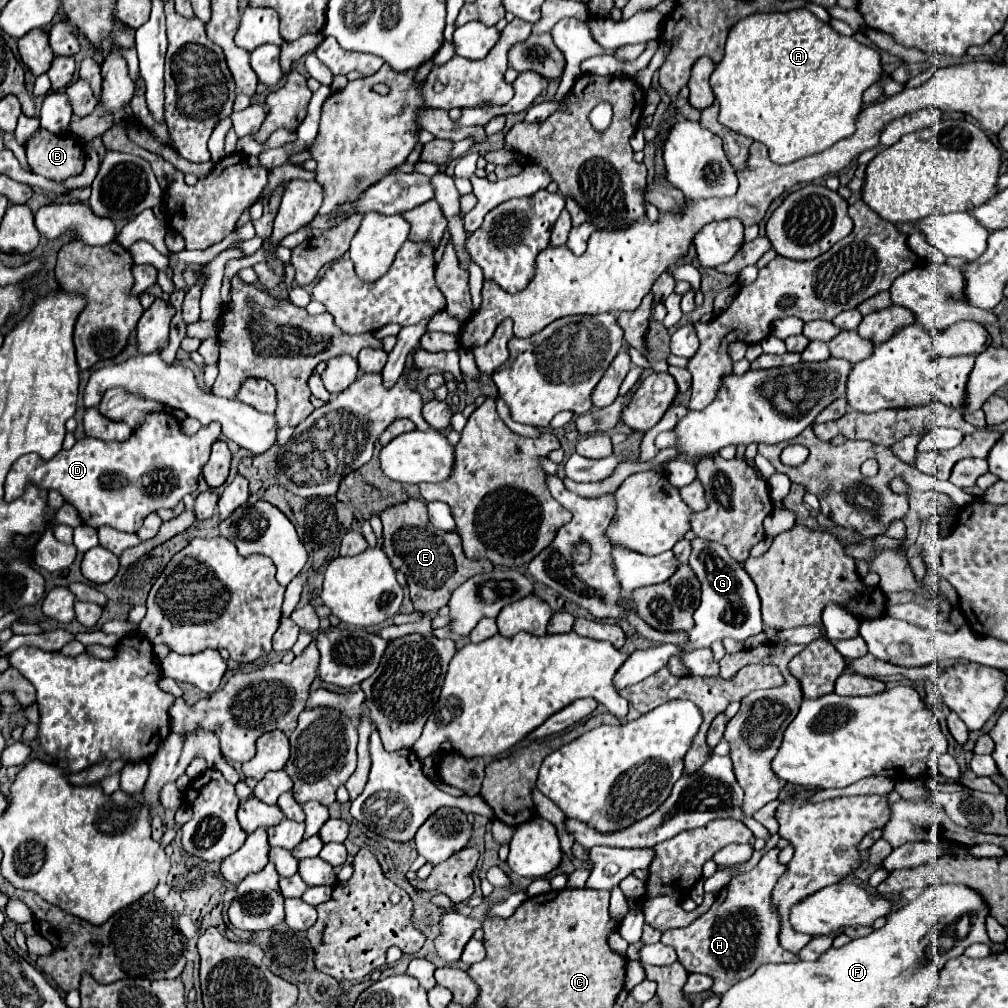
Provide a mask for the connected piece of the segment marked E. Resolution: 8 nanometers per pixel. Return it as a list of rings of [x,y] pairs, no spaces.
[[[406,500],[380,512],[382,520],[382,552],[392,562],[392,568],[402,572],[408,580],[414,610],[434,614],[448,604],[452,588],[460,586],[474,574],[492,572],[488,560],[468,560],[462,552],[456,532],[440,532],[428,520],[426,504],[422,500]]]

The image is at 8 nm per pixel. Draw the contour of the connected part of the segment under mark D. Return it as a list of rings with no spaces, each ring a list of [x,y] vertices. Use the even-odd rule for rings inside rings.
[[[150,412],[142,424],[132,432],[132,436],[124,442],[106,442],[92,440],[90,436],[76,440],[70,450],[60,450],[52,460],[42,460],[36,454],[24,454],[18,458],[4,484],[4,500],[12,502],[26,492],[28,484],[40,486],[44,490],[56,490],[62,494],[64,502],[72,504],[84,526],[100,528],[112,526],[122,532],[136,532],[144,518],[160,508],[174,508],[186,494],[192,494],[198,486],[200,470],[210,458],[210,446],[220,436],[220,424],[202,426],[194,436],[186,434],[178,422],[178,418],[170,412]]]

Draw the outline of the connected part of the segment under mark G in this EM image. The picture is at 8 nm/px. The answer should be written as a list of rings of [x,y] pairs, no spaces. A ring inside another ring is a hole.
[[[694,538],[688,564],[702,584],[702,600],[694,612],[696,624],[690,630],[692,648],[704,648],[722,638],[732,638],[732,640],[742,642],[764,630],[762,618],[760,618],[760,598],[756,594],[756,586],[754,586],[752,578],[744,572],[742,564],[732,560],[728,550],[722,544]]]

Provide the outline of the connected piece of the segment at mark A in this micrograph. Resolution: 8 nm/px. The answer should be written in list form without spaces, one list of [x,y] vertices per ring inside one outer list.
[[[796,8],[738,20],[732,26],[732,32],[728,32],[724,58],[716,64],[710,86],[720,104],[720,124],[766,144],[772,162],[790,164],[852,136],[854,120],[862,108],[862,92],[872,86],[880,74],[880,54],[874,48],[838,34],[830,24],[820,22],[806,8]]]

